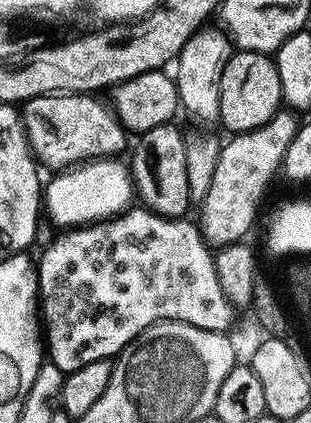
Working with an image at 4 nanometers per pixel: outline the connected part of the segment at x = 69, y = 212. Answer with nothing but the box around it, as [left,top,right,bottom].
[44,159,136,231]

